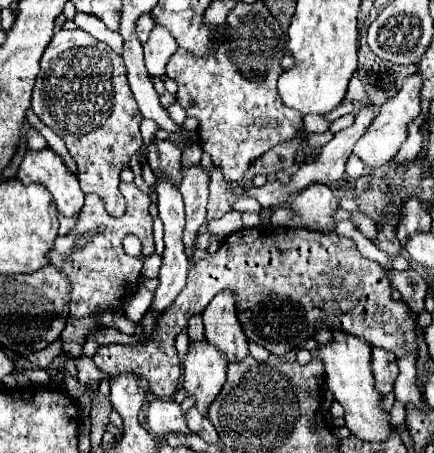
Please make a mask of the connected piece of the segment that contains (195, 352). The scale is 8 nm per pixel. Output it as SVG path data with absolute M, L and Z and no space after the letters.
M194 341L190 343L186 361L184 361L184 389L188 397L196 403L194 407L206 417L208 407L214 401L216 393L220 393L226 381L226 367L228 363L212 347L208 341Z

